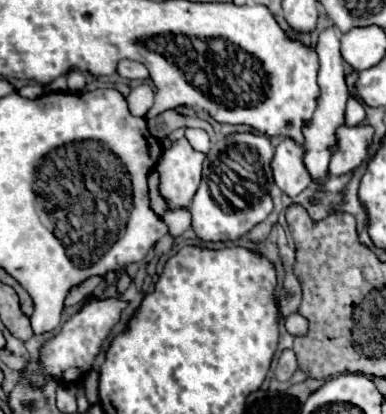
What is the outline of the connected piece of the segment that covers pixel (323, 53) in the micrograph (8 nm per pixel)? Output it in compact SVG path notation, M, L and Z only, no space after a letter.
M335 26L325 28L319 34L317 42L317 56L319 56L319 88L321 88L321 98L319 98L319 110L313 114L311 124L307 124L305 132L305 162L311 178L315 182L325 182L327 180L327 166L329 166L329 148L331 142L335 142L335 130L337 126L343 124L343 114L345 114L345 102L349 98L347 86L345 86L345 70L343 70L343 56L339 50L339 30Z

